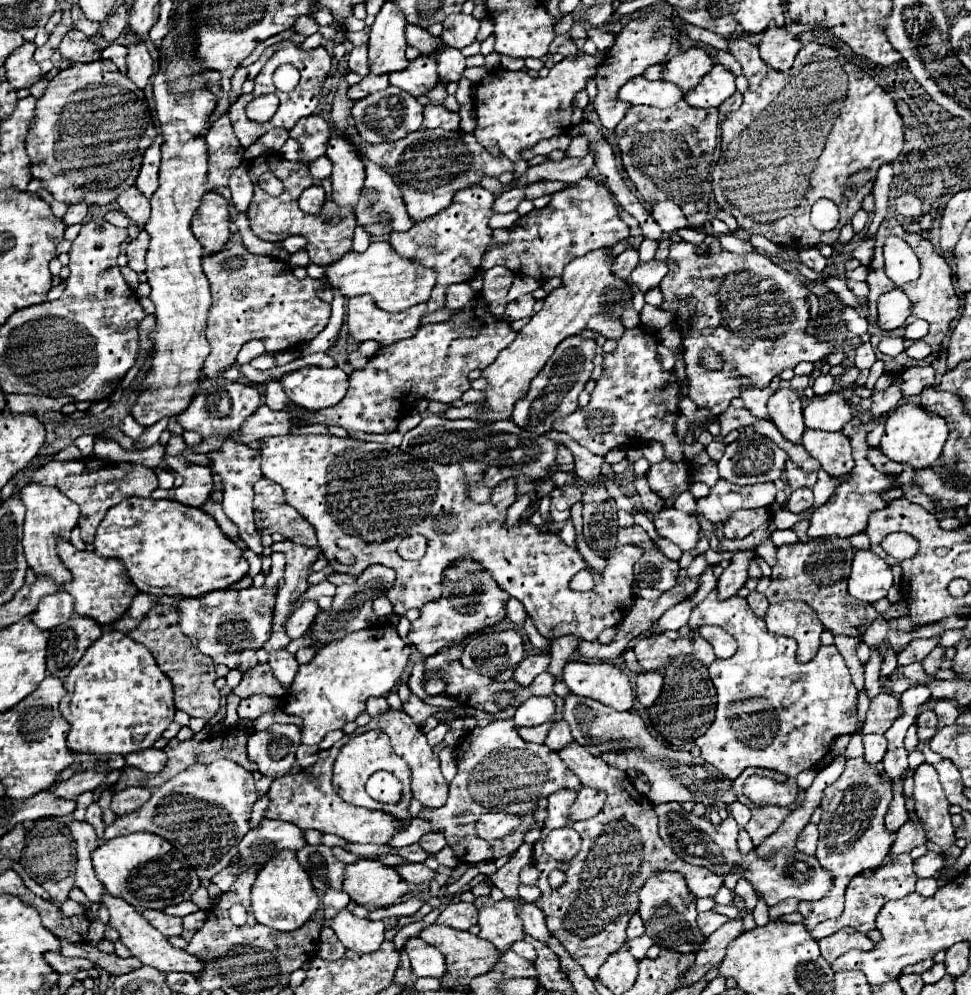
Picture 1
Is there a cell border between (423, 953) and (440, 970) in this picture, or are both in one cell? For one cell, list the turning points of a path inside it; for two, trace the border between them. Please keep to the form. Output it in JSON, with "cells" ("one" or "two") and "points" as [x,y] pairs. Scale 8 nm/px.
{"cells":"one","points":[[435,959]]}

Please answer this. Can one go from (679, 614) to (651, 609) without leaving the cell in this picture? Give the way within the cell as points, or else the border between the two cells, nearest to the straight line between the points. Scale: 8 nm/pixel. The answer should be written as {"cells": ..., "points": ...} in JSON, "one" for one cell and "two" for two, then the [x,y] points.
{"cells":"two","points":[[653,634],[654,627],[656,627],[659,618],[671,606],[682,602],[682,599],[691,599]]}

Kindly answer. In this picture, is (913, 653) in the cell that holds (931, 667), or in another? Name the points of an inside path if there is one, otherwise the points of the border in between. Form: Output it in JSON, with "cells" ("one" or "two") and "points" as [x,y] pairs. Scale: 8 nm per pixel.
{"cells":"two","points":[[921,662],[938,645]]}

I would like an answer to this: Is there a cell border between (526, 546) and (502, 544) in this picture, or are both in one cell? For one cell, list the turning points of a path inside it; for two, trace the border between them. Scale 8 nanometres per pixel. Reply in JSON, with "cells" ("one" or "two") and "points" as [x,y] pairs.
{"cells":"one","points":[[514,541]]}

